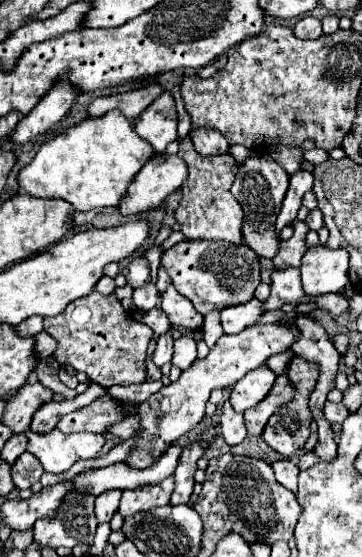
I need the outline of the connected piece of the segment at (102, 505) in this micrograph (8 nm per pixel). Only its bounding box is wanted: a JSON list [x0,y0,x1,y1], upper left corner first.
[95,491,121,523]

